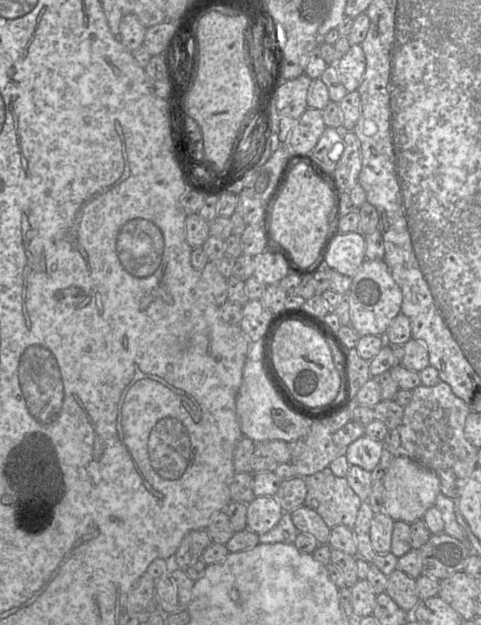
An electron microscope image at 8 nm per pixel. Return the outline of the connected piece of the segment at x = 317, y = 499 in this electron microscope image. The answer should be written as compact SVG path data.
M328 467L306 477L306 486L307 496L304 505L317 512L329 528L343 525L353 529L363 501L353 491L345 477L337 477Z

